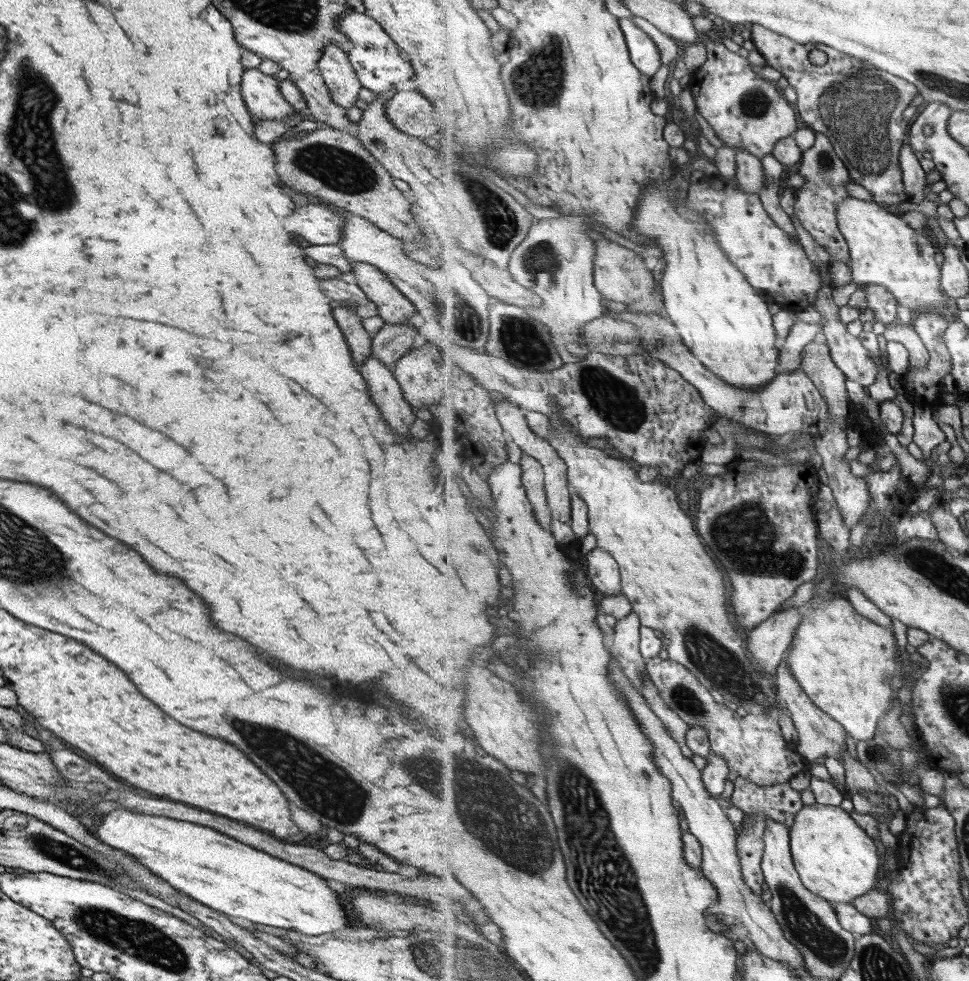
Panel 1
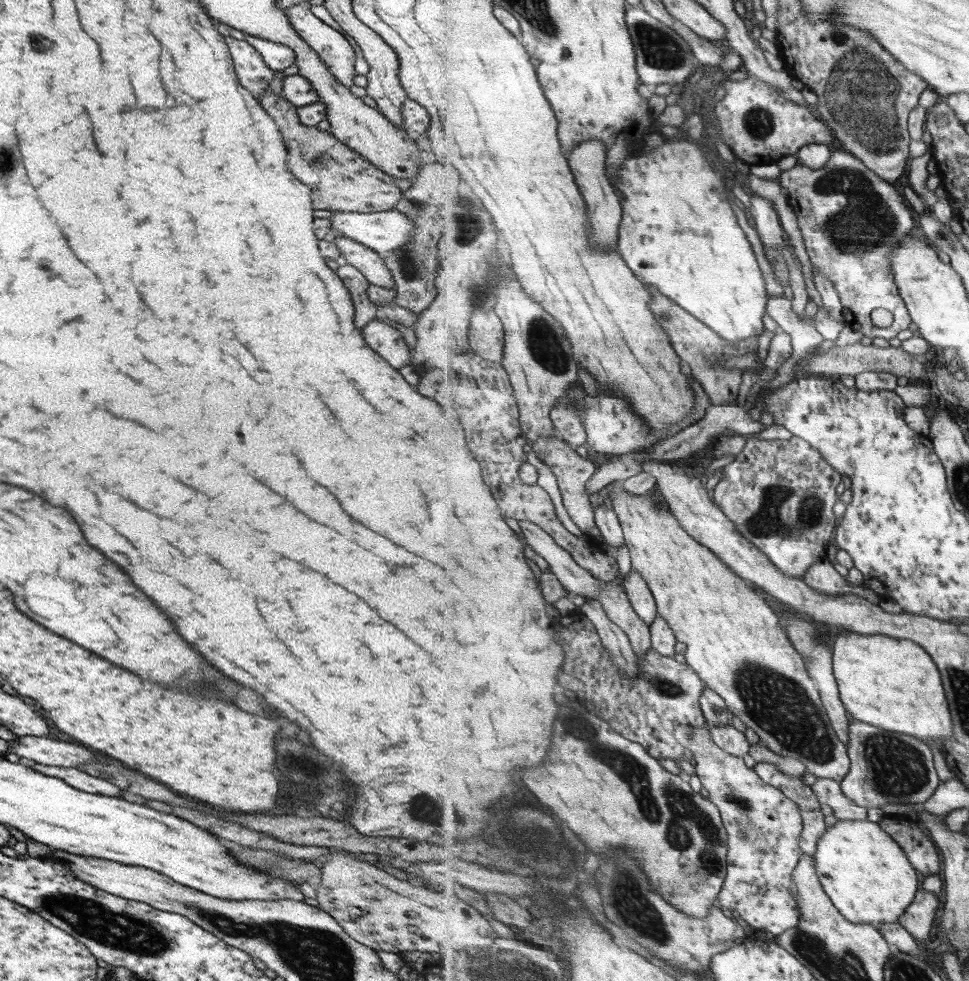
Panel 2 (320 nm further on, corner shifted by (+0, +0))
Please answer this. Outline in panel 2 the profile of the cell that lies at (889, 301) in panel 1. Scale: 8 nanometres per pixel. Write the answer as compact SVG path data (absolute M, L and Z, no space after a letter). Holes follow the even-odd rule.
M835 151L831 155L830 162L823 168L812 169L799 164L791 170L782 171L780 184L798 214L798 222L811 264L833 283L839 293L844 306L846 324L871 339L884 338L887 341L907 330L911 326L912 316L892 271L892 254L915 228L913 211L905 197L859 157L847 151ZM877 308L885 308L893 314L894 321L890 327L879 328L873 324L871 312Z

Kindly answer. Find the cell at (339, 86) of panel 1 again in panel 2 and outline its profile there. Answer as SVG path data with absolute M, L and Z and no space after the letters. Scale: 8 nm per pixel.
M298 2L293 6L284 8L289 24L297 33L299 38L302 38L307 46L314 50L315 55L321 63L325 64L327 71L343 86L349 88L353 84L354 70L354 50L350 39L348 39L340 30L328 27L322 20L319 20L311 11L310 5L305 2Z

